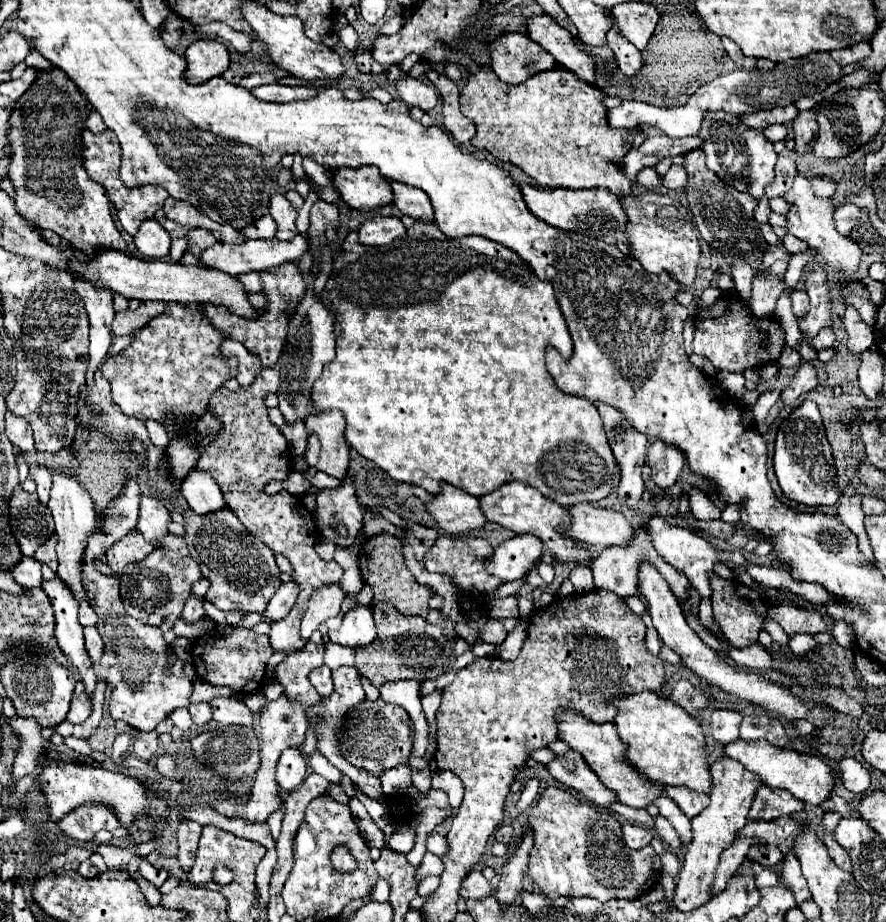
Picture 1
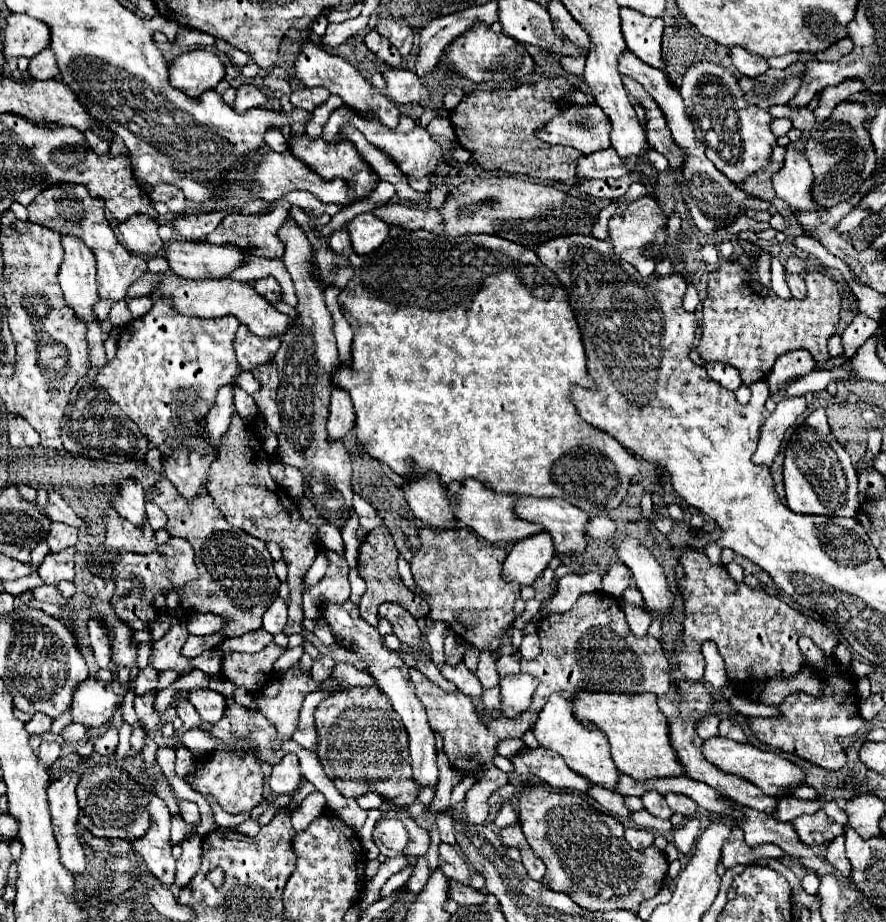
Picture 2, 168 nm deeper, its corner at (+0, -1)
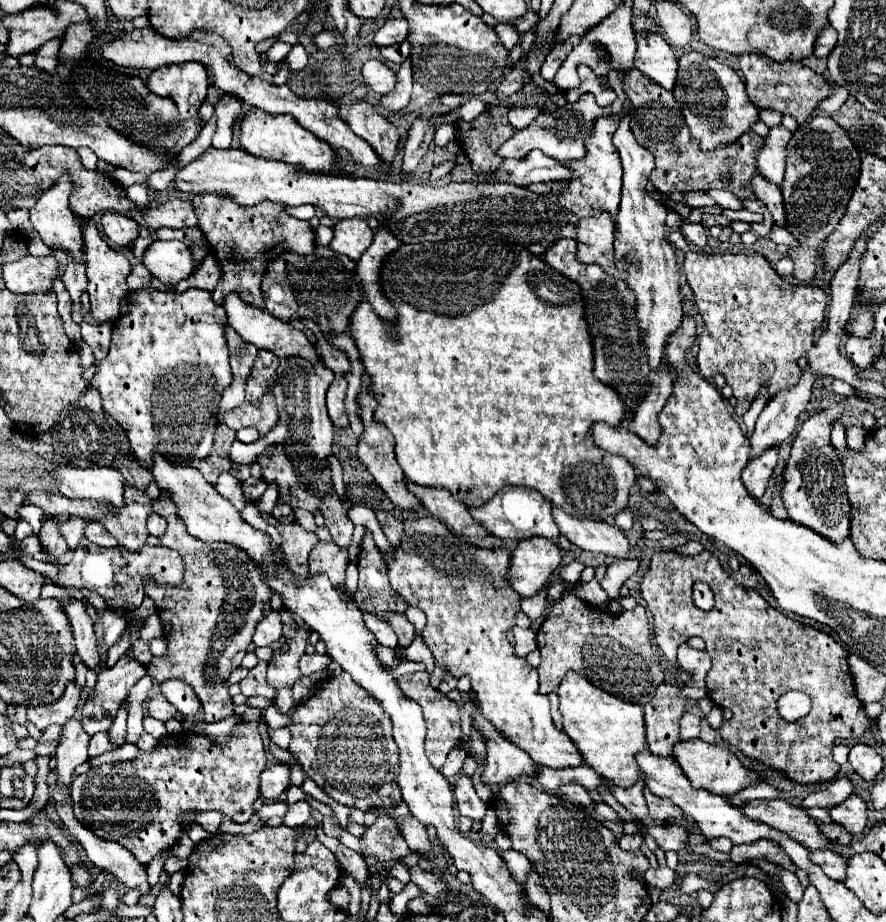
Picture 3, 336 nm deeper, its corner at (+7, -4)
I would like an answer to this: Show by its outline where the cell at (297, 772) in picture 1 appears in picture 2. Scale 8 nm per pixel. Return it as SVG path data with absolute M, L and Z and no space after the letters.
M289 753L273 767L273 773L269 777L269 787L275 795L293 795L303 783L301 767L297 761L297 755Z

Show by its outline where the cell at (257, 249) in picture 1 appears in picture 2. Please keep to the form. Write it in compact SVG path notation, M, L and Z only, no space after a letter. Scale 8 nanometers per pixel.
M171 241L163 247L169 271L181 279L221 279L237 269L245 255L237 247L221 247L205 241Z

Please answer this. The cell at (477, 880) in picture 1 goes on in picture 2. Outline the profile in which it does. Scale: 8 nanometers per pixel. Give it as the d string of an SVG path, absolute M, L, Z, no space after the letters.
M445 843L439 845L439 867L449 879L469 885L469 875L471 875L469 867L463 861L463 857L455 851L455 847L445 845Z

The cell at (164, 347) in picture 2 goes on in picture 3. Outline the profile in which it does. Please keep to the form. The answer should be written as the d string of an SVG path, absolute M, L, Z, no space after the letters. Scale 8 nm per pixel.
M146 286L134 292L130 300L132 306L128 314L122 314L114 324L110 352L98 364L98 372L92 378L90 386L100 392L104 412L110 414L118 426L126 426L126 438L142 468L150 468L150 456L154 450L166 452L166 458L186 458L178 462L190 462L196 456L208 456L212 448L214 428L218 424L216 414L220 394L232 382L228 346L224 336L224 308L212 300L210 292L198 288L188 288L182 294L172 294Z

